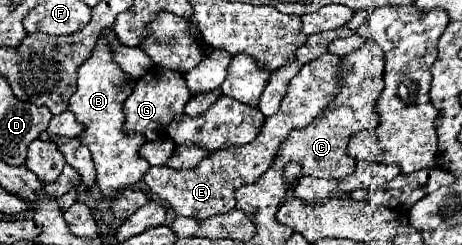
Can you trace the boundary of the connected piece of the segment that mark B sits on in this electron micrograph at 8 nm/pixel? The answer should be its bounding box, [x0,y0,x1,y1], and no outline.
[70,38,150,196]

